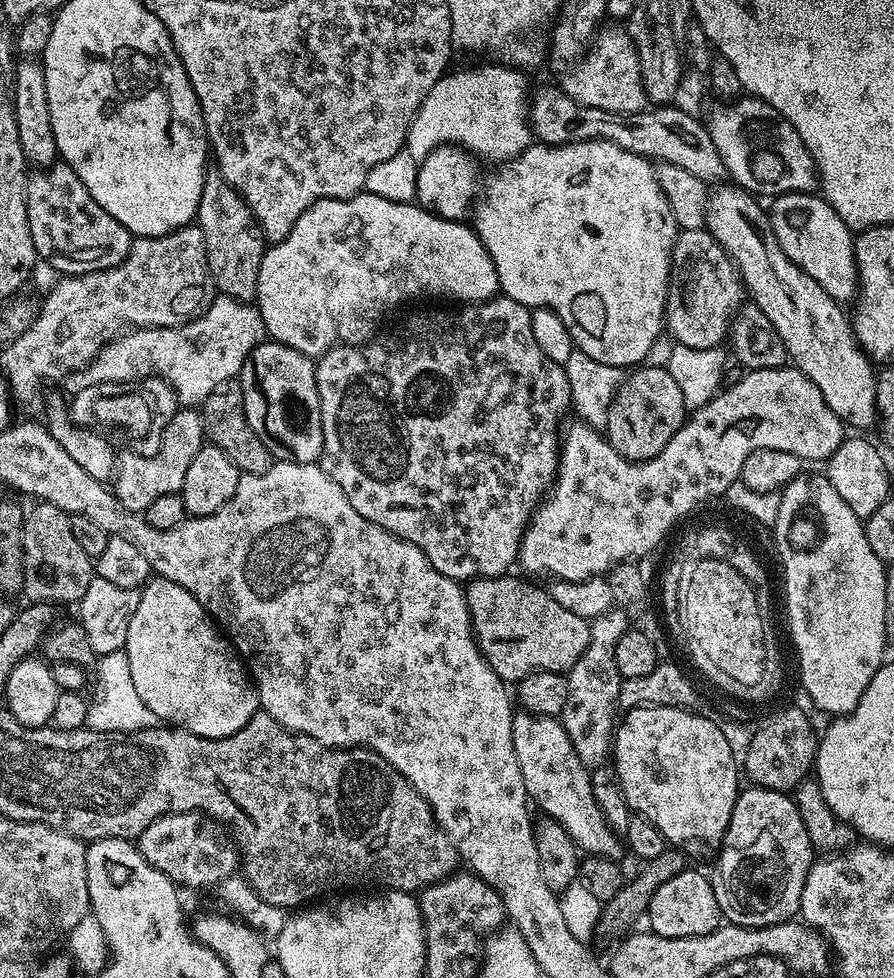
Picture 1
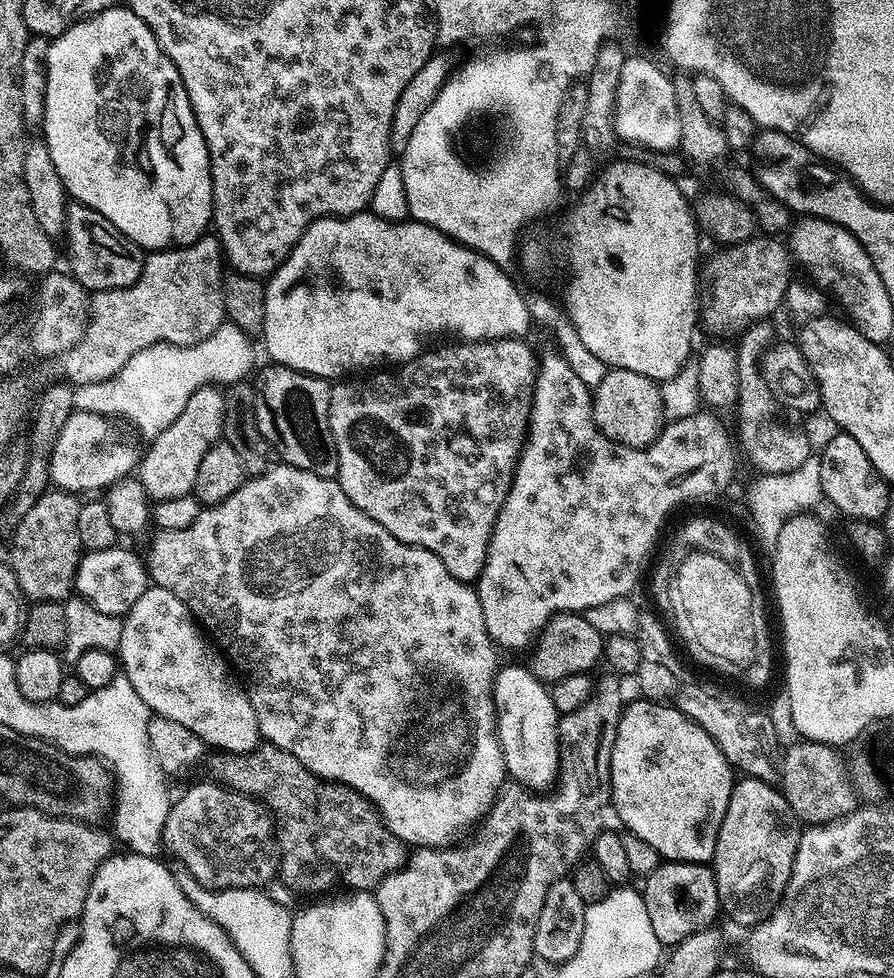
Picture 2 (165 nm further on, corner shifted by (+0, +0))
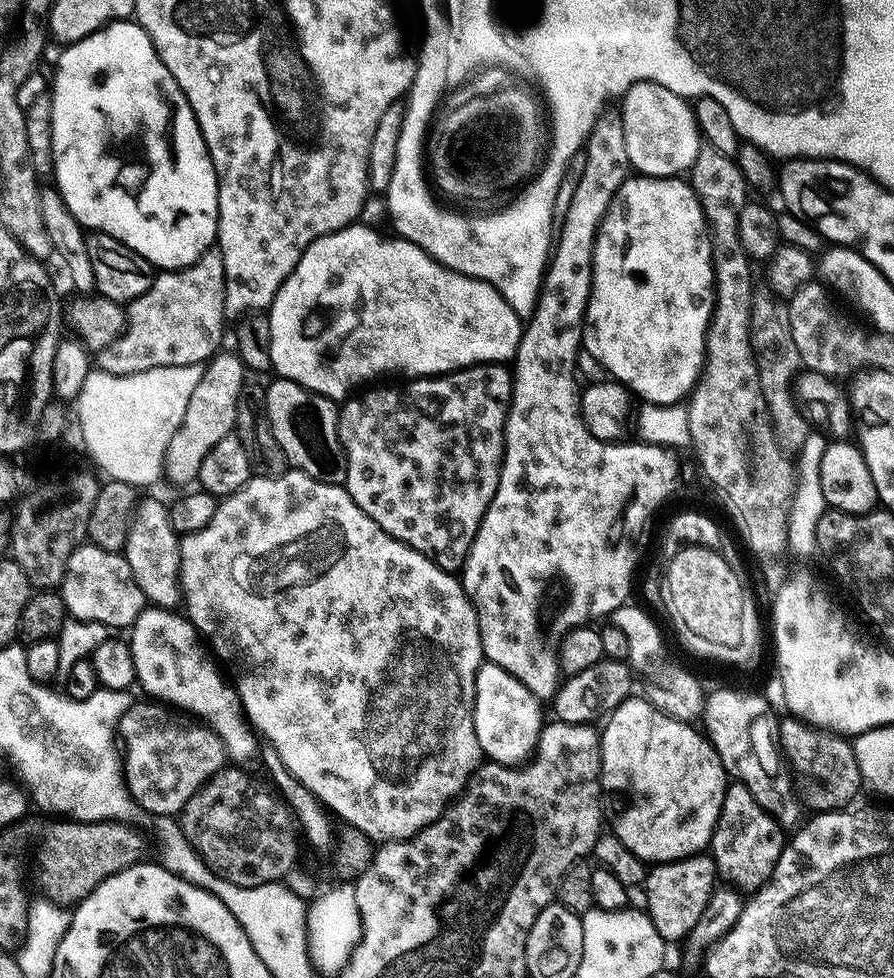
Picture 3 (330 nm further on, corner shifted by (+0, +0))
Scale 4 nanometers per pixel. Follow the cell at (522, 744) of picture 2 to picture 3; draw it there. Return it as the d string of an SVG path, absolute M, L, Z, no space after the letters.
M483 663L476 675L476 701L473 704L474 732L481 744L483 755L499 766L516 766L520 760L520 740L531 741L539 736L541 701L522 686L502 666Z

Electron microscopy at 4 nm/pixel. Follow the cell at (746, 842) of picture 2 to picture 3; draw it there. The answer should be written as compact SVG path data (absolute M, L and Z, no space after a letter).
M729 783L716 829L712 835L710 855L716 861L716 870L737 889L755 890L766 884L786 843L785 829L746 790L746 786Z

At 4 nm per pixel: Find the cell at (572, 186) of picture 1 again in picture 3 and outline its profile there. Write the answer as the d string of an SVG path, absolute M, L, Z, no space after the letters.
M633 175L624 181L616 191L616 197L608 207L607 214L600 222L600 231L596 233L596 245L592 251L592 296L588 299L588 308L584 312L584 339L586 352L589 352L606 371L613 381L619 381L626 389L635 391L652 406L679 405L695 388L701 373L705 371L705 344L708 327L714 311L714 285L716 271L713 268L713 238L706 234L706 219L703 206L691 183L684 178L671 176Z

